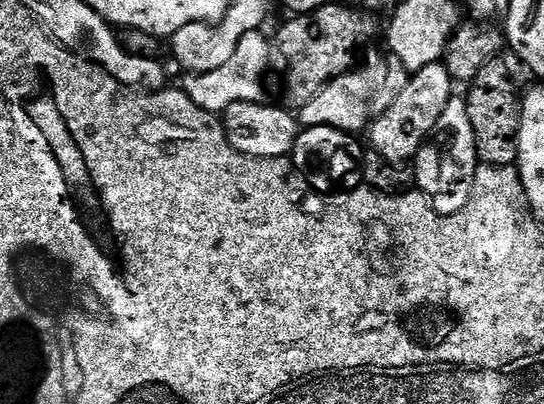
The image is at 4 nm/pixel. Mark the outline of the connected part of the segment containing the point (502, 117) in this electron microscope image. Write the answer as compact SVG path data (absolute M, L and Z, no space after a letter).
M490 62L475 74L468 85L469 96L464 97L467 118L475 134L477 158L481 164L517 163L517 131L521 125L519 92L513 89L513 80L509 77L509 68L502 62Z

